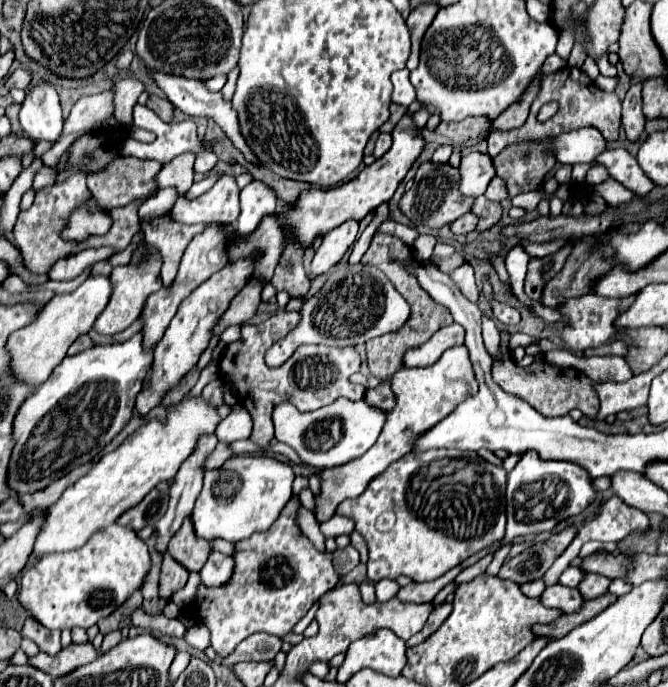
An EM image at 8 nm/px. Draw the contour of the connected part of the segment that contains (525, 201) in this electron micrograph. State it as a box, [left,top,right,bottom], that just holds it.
[512,190,544,212]

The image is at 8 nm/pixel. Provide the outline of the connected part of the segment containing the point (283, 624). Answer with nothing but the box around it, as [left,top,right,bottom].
[192,496,340,658]

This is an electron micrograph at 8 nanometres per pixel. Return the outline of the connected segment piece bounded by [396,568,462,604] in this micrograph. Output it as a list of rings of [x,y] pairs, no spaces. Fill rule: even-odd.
[[[452,568],[450,572],[446,572],[444,576],[436,578],[434,582],[408,584],[408,586],[404,586],[404,588],[398,590],[396,598],[402,600],[402,602],[418,602],[418,604],[422,604],[422,602],[432,602],[434,596],[436,596],[448,582],[452,582],[452,580],[458,576],[460,570],[462,570],[462,568]]]

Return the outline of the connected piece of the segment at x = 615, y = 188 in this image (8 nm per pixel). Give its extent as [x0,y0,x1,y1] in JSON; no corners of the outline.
[594,178,636,206]

